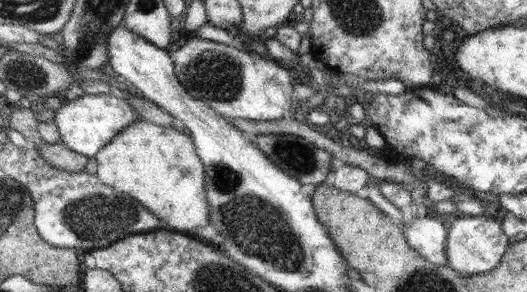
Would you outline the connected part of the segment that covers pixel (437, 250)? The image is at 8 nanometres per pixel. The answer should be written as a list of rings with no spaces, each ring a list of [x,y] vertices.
[[[433,213],[425,218],[408,219],[404,235],[407,236],[408,243],[426,259],[448,266],[446,240],[450,229],[442,222],[443,220]]]

